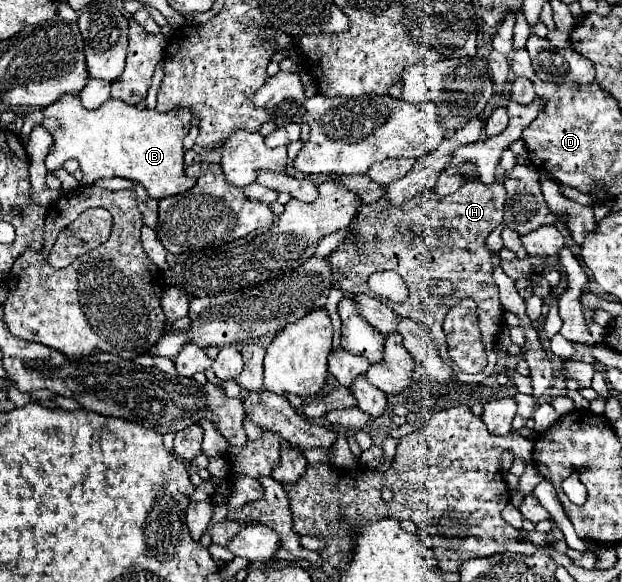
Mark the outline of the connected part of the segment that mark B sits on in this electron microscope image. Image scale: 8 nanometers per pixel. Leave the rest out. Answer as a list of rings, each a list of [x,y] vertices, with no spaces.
[[[63,94],[57,102],[49,104],[43,112],[43,126],[47,132],[53,136],[53,146],[45,158],[47,170],[57,170],[63,166],[65,160],[75,158],[81,166],[83,173],[82,185],[93,185],[99,178],[111,178],[111,176],[121,176],[133,182],[139,182],[145,186],[147,194],[151,198],[167,198],[181,194],[193,186],[189,178],[183,174],[183,138],[191,128],[191,112],[187,108],[181,110],[169,110],[169,112],[157,112],[143,108],[139,110],[137,106],[129,106],[121,100],[109,100],[97,110],[87,110],[81,106],[81,100],[77,94]]]

